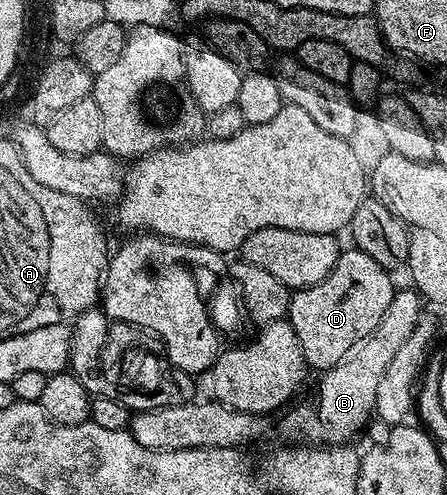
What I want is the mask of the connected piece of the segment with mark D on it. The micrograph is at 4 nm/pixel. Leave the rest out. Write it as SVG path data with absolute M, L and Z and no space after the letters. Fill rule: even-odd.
M349 248L341 253L326 280L292 294L286 321L298 332L302 356L311 369L312 366L316 372L330 369L354 348L354 344L378 328L394 293L388 273L378 260L370 260L366 252Z

